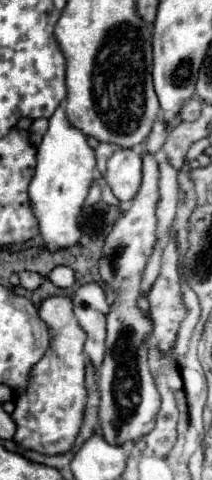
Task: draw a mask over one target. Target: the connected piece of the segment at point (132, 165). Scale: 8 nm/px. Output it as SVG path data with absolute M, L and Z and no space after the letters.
M119 148L107 160L105 172L107 184L111 186L113 194L125 202L131 200L141 184L141 156L135 148Z

